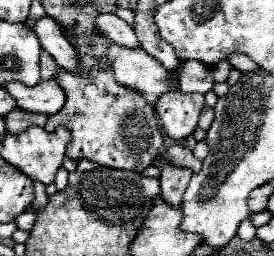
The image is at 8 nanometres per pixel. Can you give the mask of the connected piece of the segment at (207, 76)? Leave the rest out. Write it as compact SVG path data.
M197 61L181 63L179 67L179 91L181 93L193 93L193 91L207 93L213 89L213 85L215 85L213 73L207 67L199 65Z

